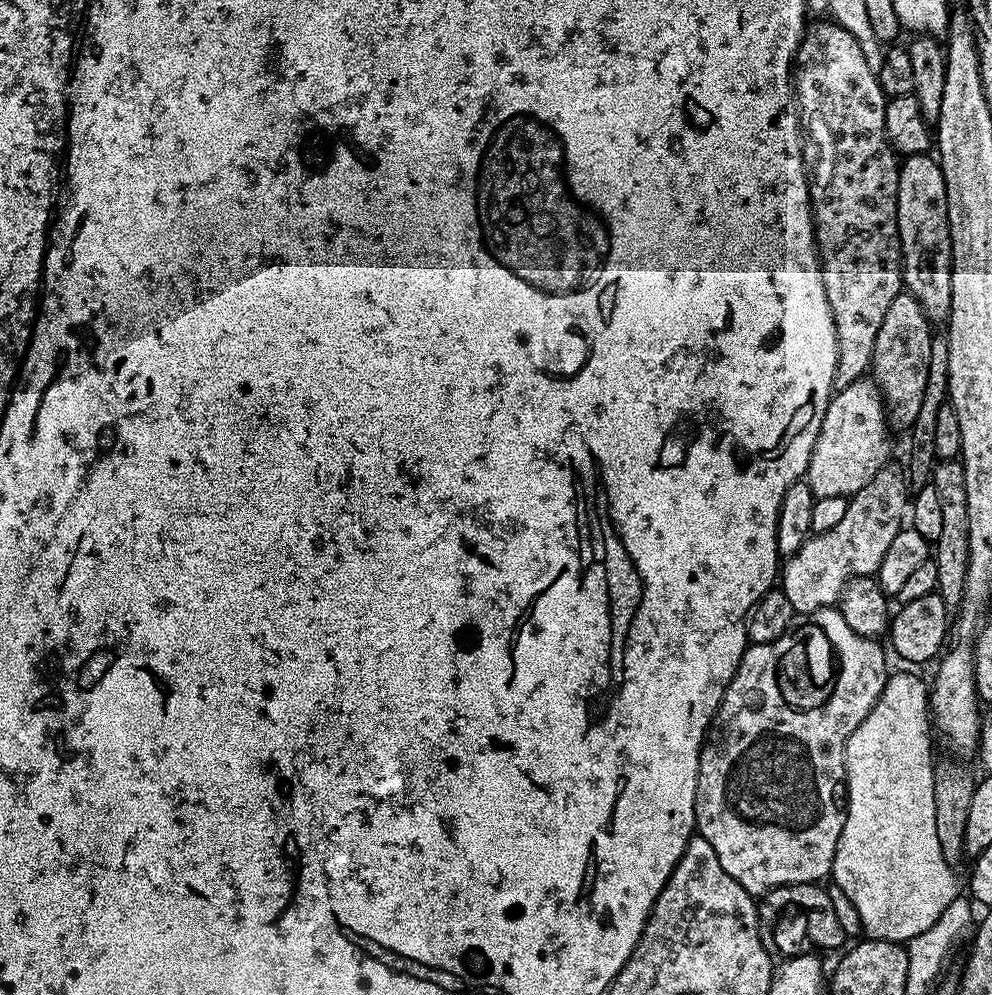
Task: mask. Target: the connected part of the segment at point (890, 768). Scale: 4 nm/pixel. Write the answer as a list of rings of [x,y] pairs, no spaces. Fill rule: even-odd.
[[[900,672],[897,676],[896,673],[889,675],[878,702],[874,702],[870,714],[866,714],[866,718],[862,718],[862,726],[858,726],[858,730],[854,730],[854,734],[850,734],[850,738],[846,742],[844,774],[846,777],[848,817],[846,818],[846,826],[842,826],[842,834],[838,838],[838,850],[834,854],[830,880],[831,883],[842,888],[843,893],[846,894],[847,898],[850,898],[850,902],[858,910],[858,916],[863,924],[863,935],[869,940],[907,942],[914,939],[918,934],[922,934],[922,930],[930,930],[930,926],[934,926],[934,922],[938,922],[942,910],[946,910],[946,906],[950,906],[950,902],[954,902],[954,898],[958,895],[956,876],[952,873],[955,872],[953,865],[947,864],[942,858],[942,846],[938,846],[938,833],[934,826],[935,774],[933,772],[932,744],[934,748],[934,740],[930,735],[930,688],[927,683],[923,684],[912,672]]]

